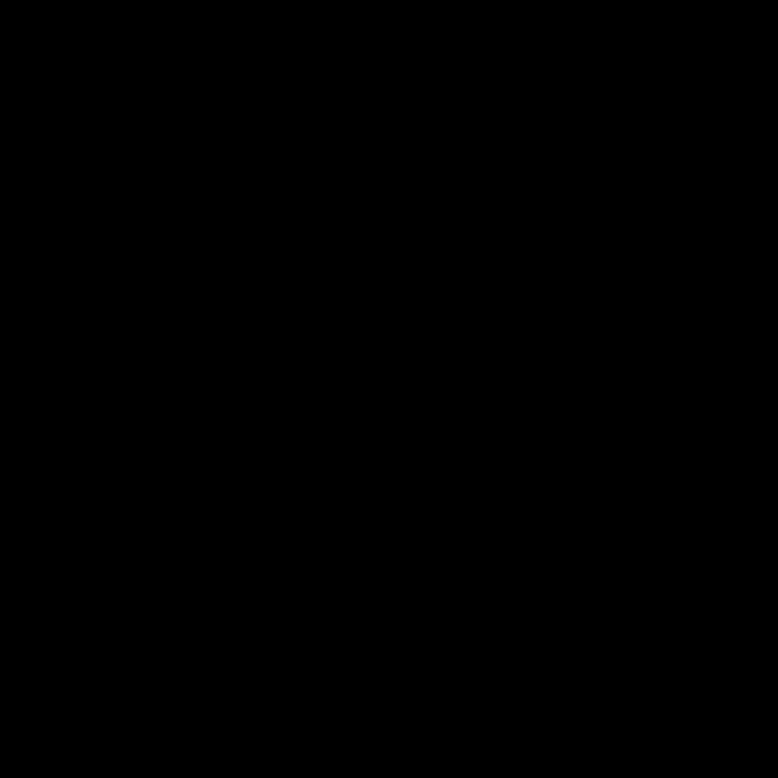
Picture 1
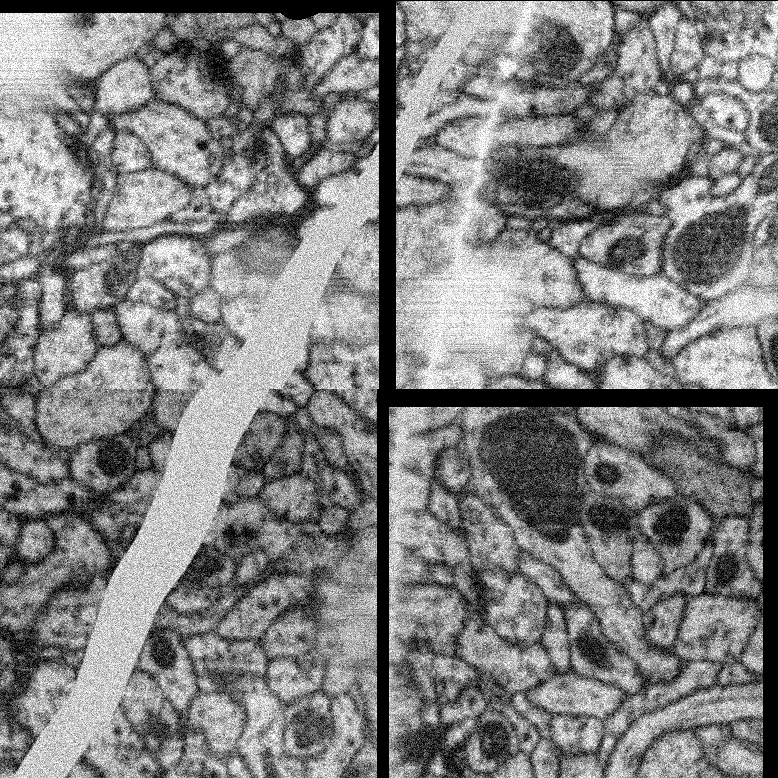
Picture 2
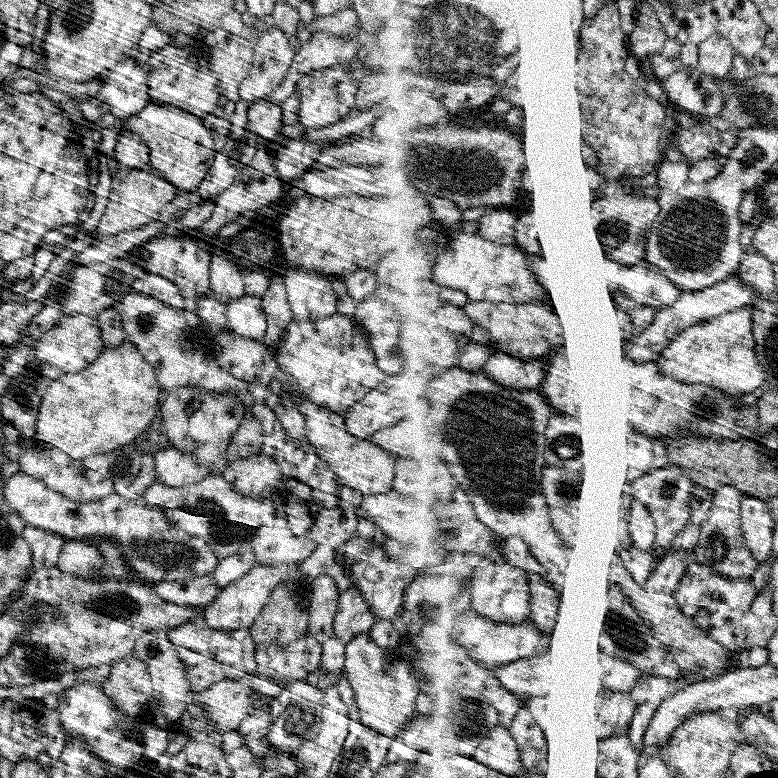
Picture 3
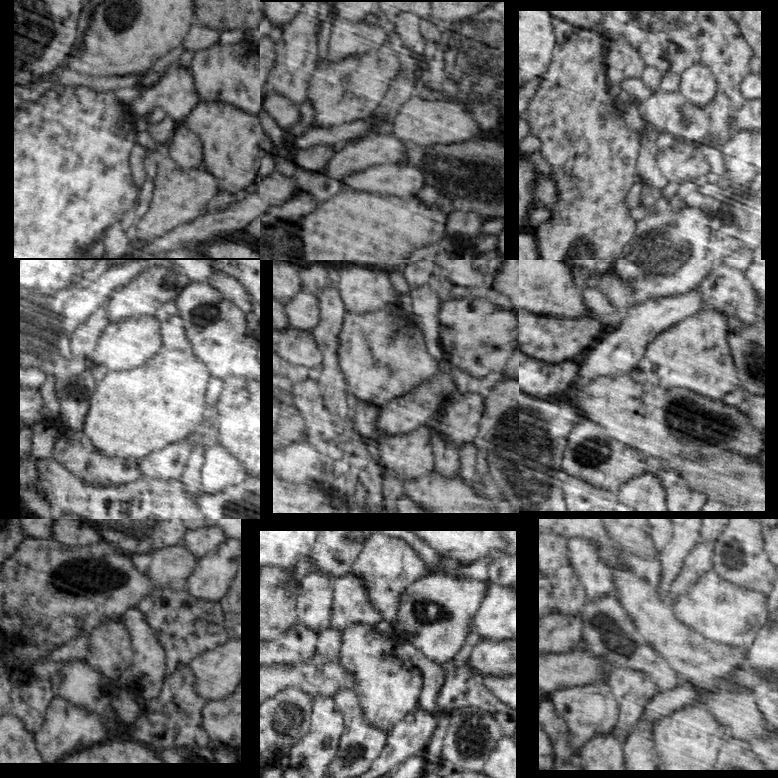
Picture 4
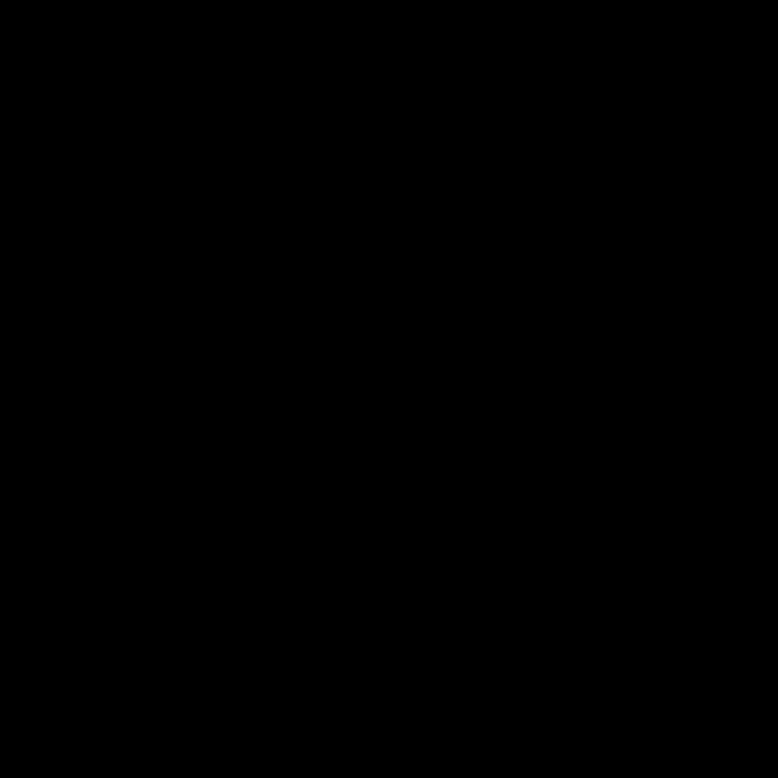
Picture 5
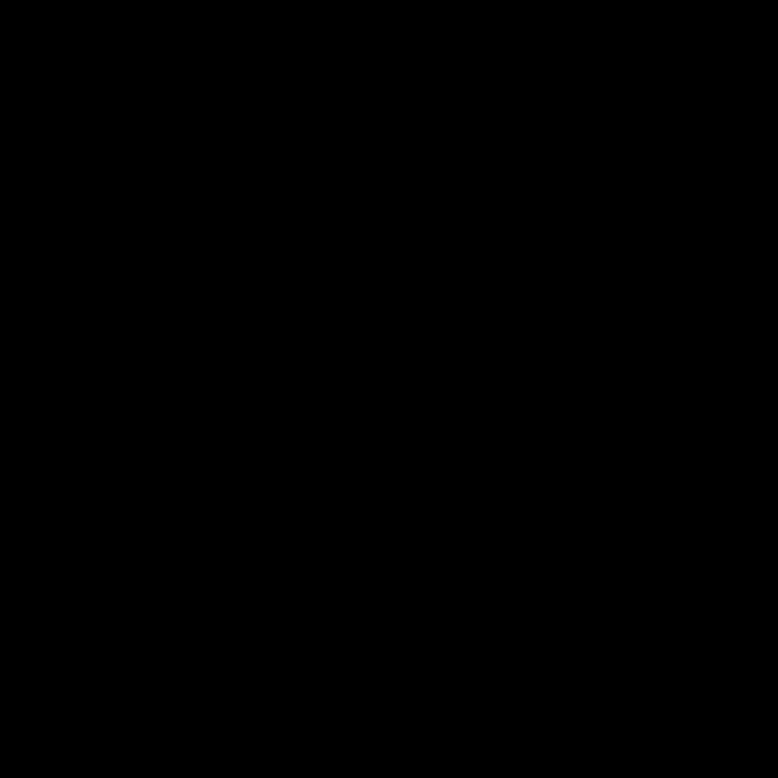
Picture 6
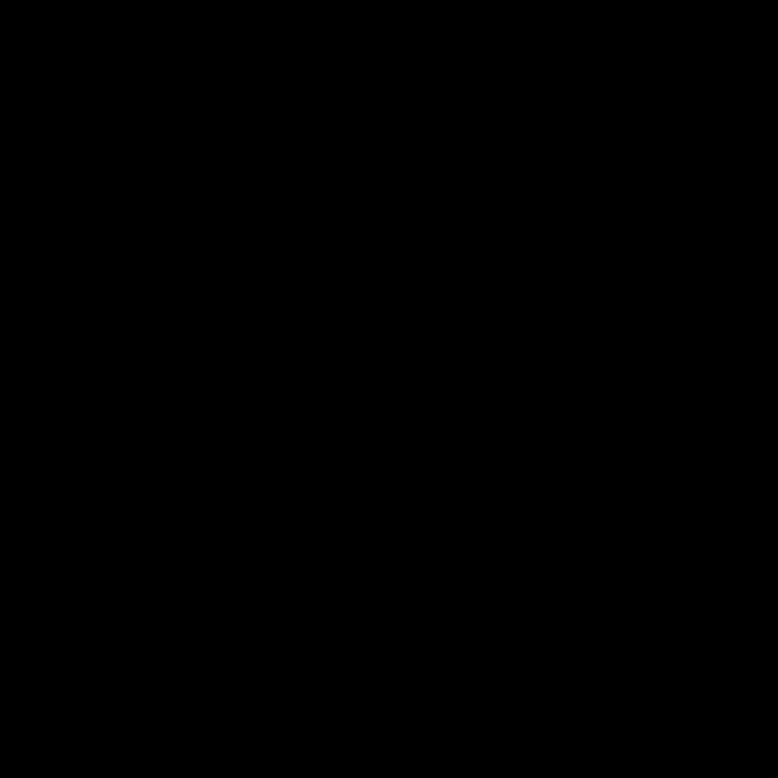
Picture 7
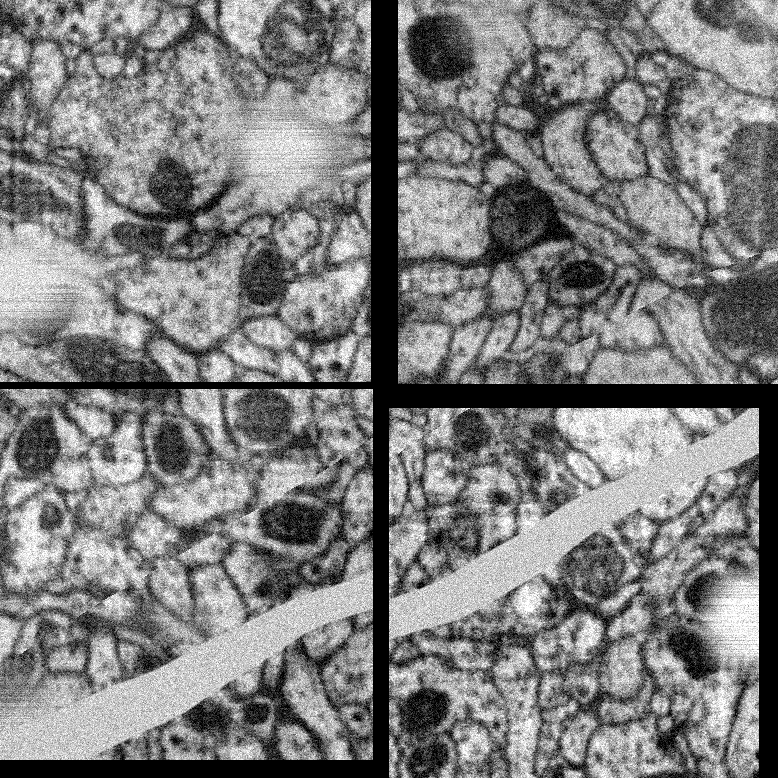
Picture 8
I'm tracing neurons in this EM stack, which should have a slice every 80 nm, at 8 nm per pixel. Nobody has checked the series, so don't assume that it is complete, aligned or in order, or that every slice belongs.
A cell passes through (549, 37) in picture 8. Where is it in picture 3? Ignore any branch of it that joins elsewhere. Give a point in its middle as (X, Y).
(232, 61)

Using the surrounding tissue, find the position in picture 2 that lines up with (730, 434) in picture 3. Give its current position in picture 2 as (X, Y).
(732, 467)

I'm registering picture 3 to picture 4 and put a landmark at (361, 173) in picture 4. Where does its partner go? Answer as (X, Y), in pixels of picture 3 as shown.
(334, 176)

